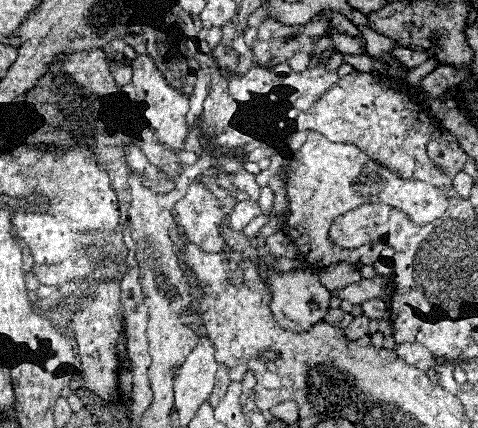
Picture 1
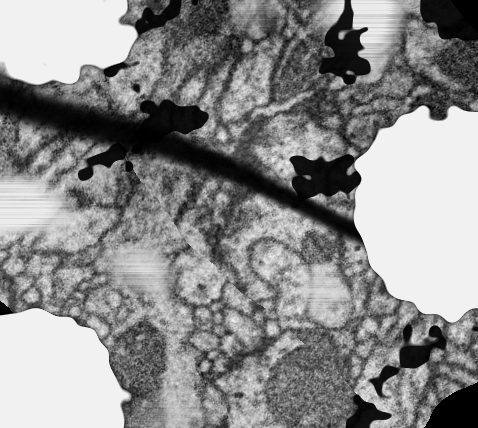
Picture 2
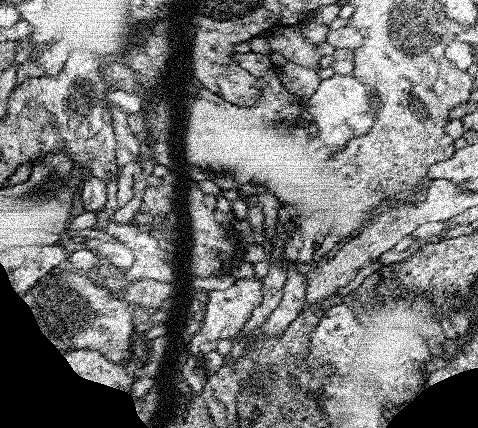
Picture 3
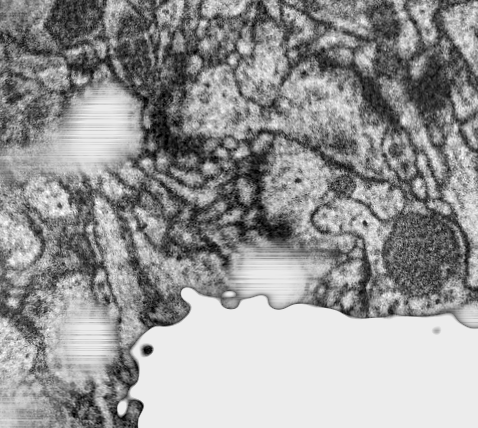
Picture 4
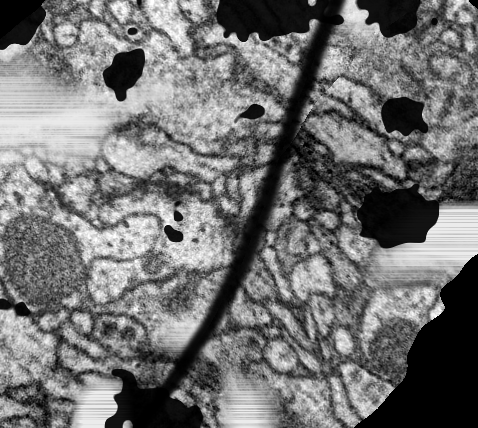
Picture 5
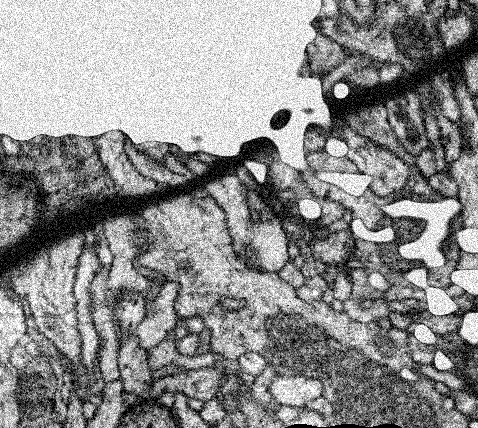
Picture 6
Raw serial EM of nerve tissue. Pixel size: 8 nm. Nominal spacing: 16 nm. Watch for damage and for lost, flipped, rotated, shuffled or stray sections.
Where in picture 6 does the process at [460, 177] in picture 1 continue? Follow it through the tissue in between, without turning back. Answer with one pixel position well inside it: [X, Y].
[426, 162]

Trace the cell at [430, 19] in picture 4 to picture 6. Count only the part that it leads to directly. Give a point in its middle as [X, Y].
[457, 30]

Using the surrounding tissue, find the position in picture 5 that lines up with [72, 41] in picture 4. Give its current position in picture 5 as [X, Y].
[452, 180]

